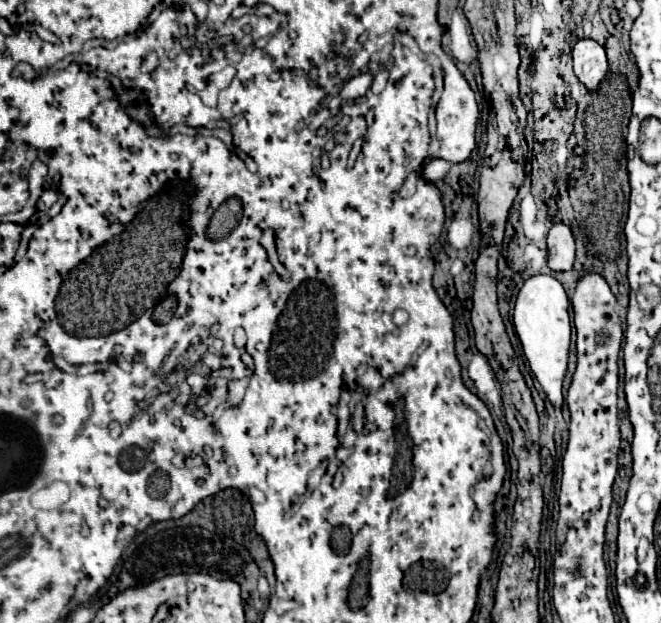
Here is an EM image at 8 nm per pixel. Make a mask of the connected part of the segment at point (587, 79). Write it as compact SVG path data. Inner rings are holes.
M581 39L573 47L573 65L577 79L587 87L587 91L595 91L609 71L605 49L593 39Z

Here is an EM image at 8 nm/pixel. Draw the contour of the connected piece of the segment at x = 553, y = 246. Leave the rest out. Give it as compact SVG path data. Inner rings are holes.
M557 223L551 227L547 235L547 253L549 267L553 271L571 271L575 259L575 239L565 223Z

